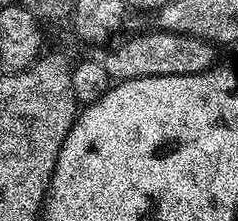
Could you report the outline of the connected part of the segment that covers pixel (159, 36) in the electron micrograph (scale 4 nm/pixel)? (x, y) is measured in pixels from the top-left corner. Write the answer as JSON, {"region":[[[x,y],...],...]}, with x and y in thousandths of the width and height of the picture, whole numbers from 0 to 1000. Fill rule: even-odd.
{"region":[[[651,131],[639,158],[567,158],[555,176],[525,181],[508,213],[458,235],[441,258],[429,253],[424,281],[441,330],[475,367],[697,339],[824,339],[891,299],[887,231],[891,199],[857,181]]]}

